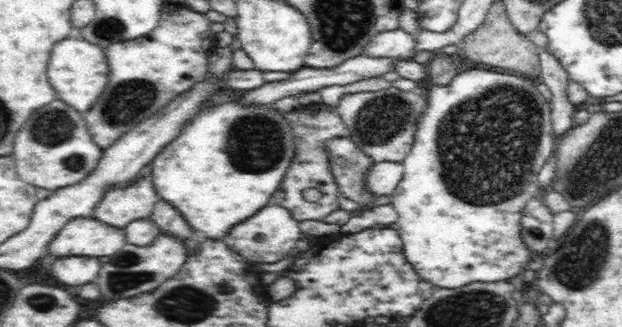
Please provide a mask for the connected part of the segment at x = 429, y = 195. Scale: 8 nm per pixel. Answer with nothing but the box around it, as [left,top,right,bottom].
[390,66,555,288]

